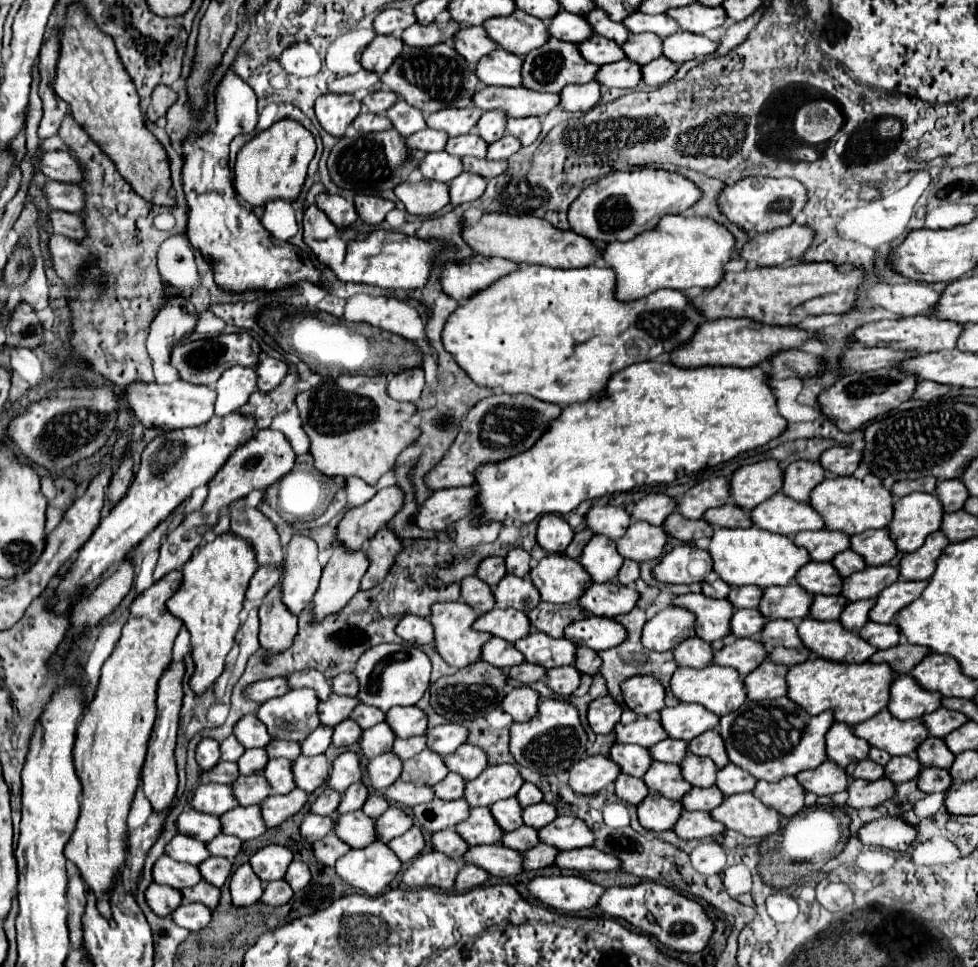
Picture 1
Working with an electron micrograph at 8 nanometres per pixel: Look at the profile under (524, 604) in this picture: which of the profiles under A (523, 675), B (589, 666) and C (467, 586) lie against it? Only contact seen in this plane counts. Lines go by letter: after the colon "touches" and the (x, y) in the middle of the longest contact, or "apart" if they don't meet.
A: apart
B: apart
C: touches (493, 597)

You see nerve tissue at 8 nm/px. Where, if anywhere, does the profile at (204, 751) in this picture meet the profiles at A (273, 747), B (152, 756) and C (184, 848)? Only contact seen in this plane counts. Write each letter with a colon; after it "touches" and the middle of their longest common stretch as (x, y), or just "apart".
A: apart
B: apart
C: apart

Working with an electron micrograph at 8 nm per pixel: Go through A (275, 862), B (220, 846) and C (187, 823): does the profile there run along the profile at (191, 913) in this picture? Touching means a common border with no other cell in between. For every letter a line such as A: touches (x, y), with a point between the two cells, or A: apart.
A: apart
B: apart
C: apart

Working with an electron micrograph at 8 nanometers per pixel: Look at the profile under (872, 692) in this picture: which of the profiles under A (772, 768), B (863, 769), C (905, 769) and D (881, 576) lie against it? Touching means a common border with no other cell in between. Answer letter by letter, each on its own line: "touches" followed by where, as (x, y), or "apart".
A: touches (807, 712)
B: apart
C: apart
D: apart

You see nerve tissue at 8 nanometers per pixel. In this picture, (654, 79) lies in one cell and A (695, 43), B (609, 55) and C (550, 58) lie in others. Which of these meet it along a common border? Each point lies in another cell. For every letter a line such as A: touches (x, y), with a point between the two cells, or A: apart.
A: touches (670, 59)
B: apart
C: apart

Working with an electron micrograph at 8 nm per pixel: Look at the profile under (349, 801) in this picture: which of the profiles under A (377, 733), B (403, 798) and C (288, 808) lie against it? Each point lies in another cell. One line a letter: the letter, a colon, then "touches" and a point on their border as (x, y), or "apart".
A: apart
B: apart
C: apart

